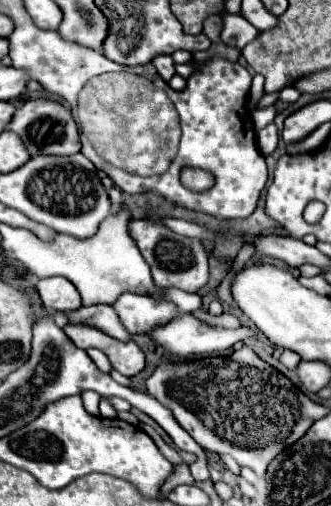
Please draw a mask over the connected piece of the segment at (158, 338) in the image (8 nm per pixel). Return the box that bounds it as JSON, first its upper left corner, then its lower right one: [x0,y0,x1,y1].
[148,314,254,360]

